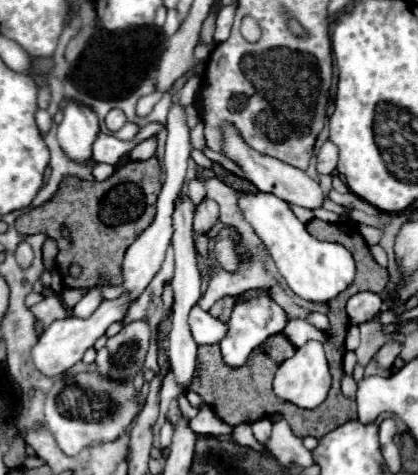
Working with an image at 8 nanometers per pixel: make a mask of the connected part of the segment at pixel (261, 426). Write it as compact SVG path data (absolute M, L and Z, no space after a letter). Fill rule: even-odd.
M261 418L261 420L257 420L257 422L253 422L251 424L251 428L253 428L253 434L255 434L255 438L261 442L261 444L265 444L265 440L271 436L271 420L269 418Z

